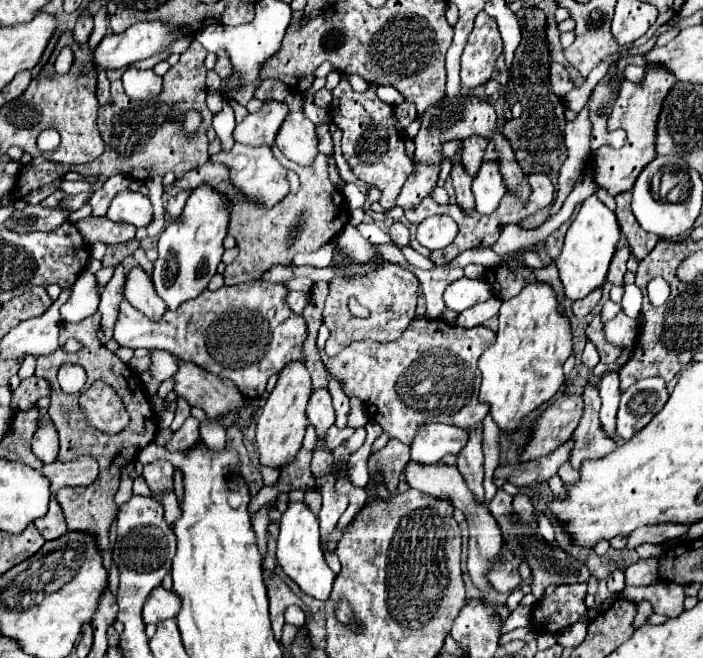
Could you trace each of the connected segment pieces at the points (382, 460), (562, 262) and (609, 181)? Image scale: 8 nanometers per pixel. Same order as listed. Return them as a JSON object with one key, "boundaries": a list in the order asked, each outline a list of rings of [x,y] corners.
{"boundaries":[[[[389,440],[389,444],[375,452],[371,458],[369,458],[369,470],[377,470],[381,468],[383,470],[383,478],[387,482],[387,488],[391,488],[391,492],[397,490],[397,484],[399,484],[399,476],[401,476],[401,470],[403,466],[411,460],[409,456],[409,446],[407,444],[401,444],[401,440]]],[[[597,194],[589,196],[583,202],[583,206],[581,206],[577,218],[573,220],[571,228],[567,230],[563,250],[555,260],[555,266],[559,270],[559,278],[561,278],[563,288],[565,288],[565,296],[569,300],[581,300],[589,292],[593,292],[595,288],[603,286],[607,270],[609,270],[609,262],[617,250],[619,236],[621,236],[621,230],[619,230],[615,212],[611,212],[597,198]]],[[[649,68],[645,74],[643,86],[637,86],[633,82],[623,82],[623,88],[619,92],[619,98],[613,106],[613,112],[609,116],[607,128],[609,130],[625,130],[627,132],[627,144],[621,150],[611,150],[611,146],[601,146],[591,152],[587,168],[593,170],[593,180],[599,188],[607,190],[611,196],[617,196],[625,190],[631,190],[637,176],[641,174],[641,168],[649,164],[657,156],[653,144],[655,144],[655,132],[657,132],[657,116],[661,114],[661,102],[669,94],[669,88],[675,84],[673,74],[665,72],[665,68]]]]}

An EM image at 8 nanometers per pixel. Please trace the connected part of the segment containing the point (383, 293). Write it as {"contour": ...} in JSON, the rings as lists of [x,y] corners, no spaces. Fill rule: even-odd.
{"contour":[[[385,262],[381,270],[367,274],[367,276],[331,280],[329,296],[327,296],[325,310],[323,310],[323,322],[327,324],[327,328],[331,332],[331,336],[325,344],[325,354],[335,356],[355,340],[377,340],[377,342],[397,340],[415,316],[417,290],[419,290],[419,282],[417,282],[415,274],[409,270],[403,270],[395,264],[389,264],[389,262]],[[349,298],[357,298],[363,306],[367,306],[369,318],[365,318],[365,320],[355,318],[347,308]]]}

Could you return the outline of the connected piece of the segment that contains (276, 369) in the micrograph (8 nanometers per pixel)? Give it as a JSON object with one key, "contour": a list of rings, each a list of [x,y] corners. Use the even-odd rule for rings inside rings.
{"contour":[[[257,280],[253,284],[237,284],[237,286],[223,286],[215,292],[201,292],[201,296],[181,304],[177,312],[167,310],[161,322],[153,322],[145,318],[137,308],[133,308],[127,300],[121,302],[119,318],[113,328],[113,340],[125,348],[161,348],[167,352],[177,354],[185,362],[193,362],[199,368],[231,380],[247,398],[259,398],[265,392],[265,384],[273,374],[279,374],[289,362],[305,362],[303,342],[307,340],[307,324],[303,316],[291,312],[285,304],[287,288],[283,282],[265,282]]]}

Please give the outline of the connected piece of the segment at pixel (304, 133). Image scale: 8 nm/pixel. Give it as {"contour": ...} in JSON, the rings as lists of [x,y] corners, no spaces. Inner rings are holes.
{"contour":[[[289,92],[283,100],[289,104],[289,116],[277,132],[275,146],[293,162],[309,166],[317,156],[317,136],[313,122],[303,114],[303,96]]]}

